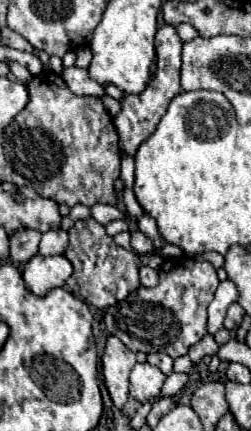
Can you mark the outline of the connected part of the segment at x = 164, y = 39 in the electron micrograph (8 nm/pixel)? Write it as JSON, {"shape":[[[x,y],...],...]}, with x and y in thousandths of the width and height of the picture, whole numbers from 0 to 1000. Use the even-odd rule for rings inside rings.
{"shape":[[[657,56],[633,65],[618,84],[618,111],[625,111],[625,144],[610,176],[586,195],[586,204],[562,218],[490,218],[482,227],[482,260],[458,269],[458,297],[474,306],[474,343],[490,362],[538,362],[546,343],[625,302],[633,278],[665,260],[673,237],[721,213],[713,195],[713,162],[721,162],[721,93],[689,60]]]}

